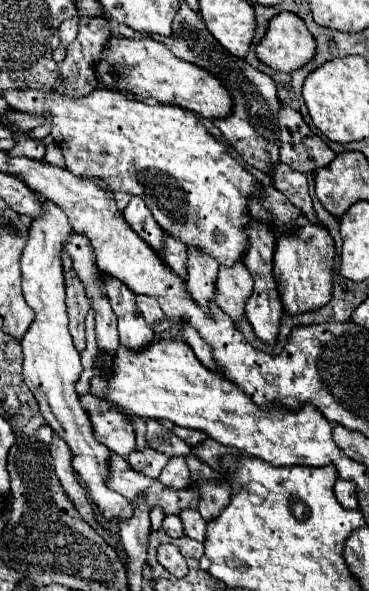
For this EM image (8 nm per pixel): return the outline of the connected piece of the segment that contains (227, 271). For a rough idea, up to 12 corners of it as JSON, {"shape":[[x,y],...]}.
{"shape":[[241,261],[220,266],[216,304],[238,322],[252,276]]}

